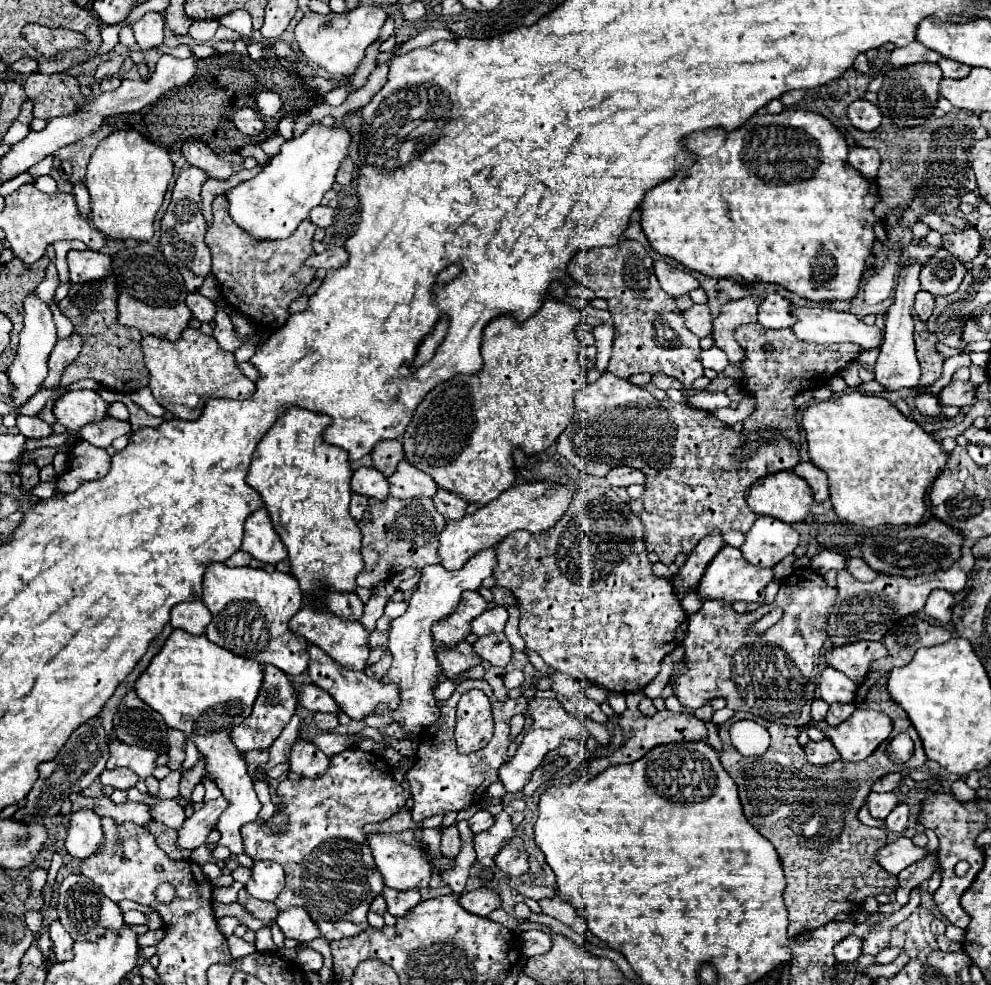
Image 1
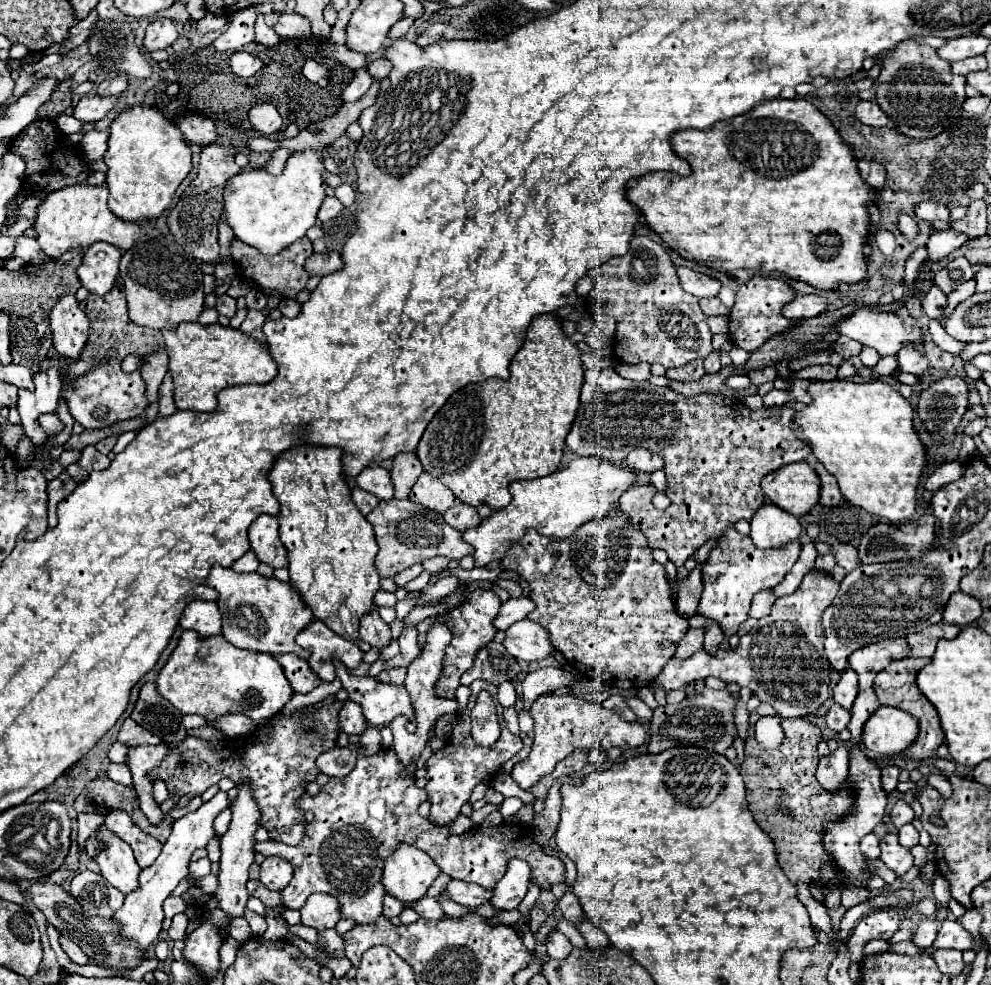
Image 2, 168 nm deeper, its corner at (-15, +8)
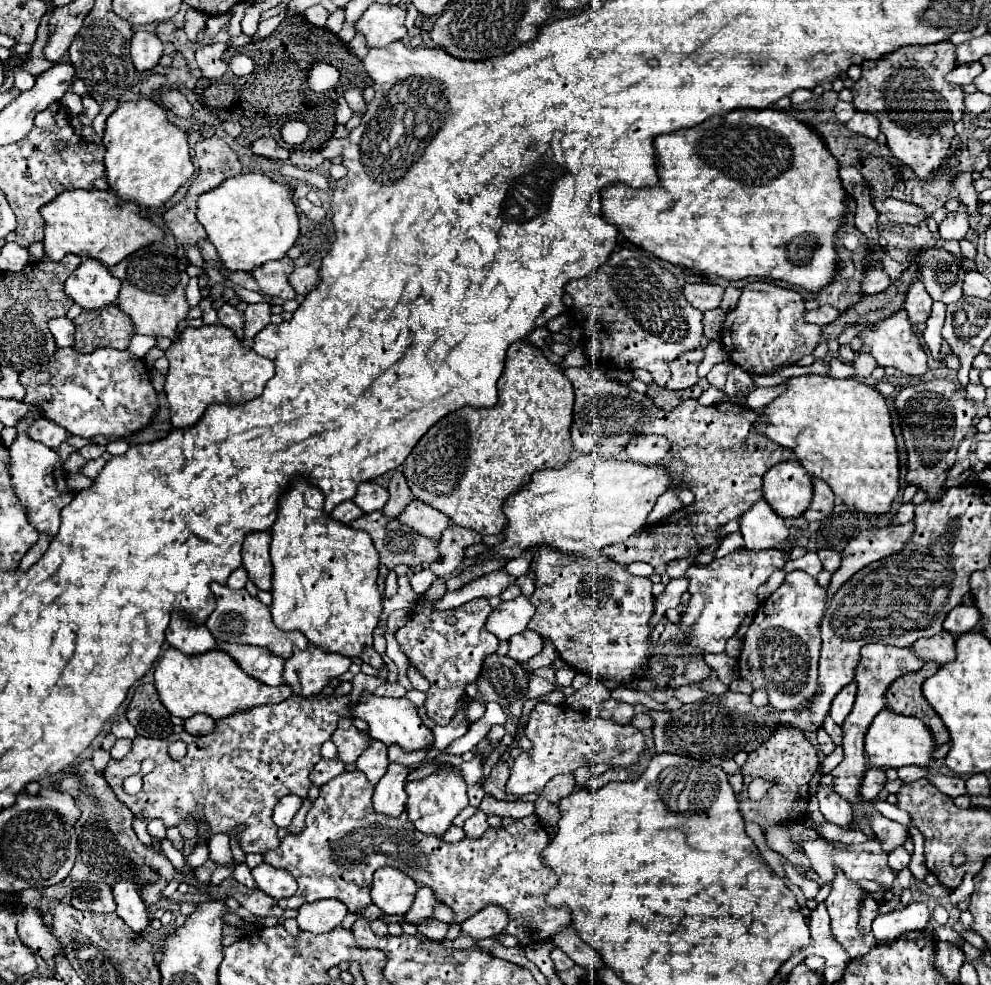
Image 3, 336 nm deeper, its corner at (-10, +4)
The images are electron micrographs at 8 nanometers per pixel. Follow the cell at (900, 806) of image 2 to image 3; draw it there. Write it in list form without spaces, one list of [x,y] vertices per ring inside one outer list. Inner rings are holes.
[[[866,812],[866,820],[868,820],[870,828],[874,830],[876,840],[880,840],[882,850],[886,854],[894,852],[898,846],[902,846],[906,842],[906,826],[892,822],[878,812]]]

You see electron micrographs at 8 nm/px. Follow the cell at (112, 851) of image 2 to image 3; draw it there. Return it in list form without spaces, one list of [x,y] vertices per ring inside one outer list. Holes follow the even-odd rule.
[[[120,880],[116,886],[114,886],[114,900],[116,900],[116,914],[134,930],[134,932],[144,932],[146,926],[150,924],[150,918],[148,918],[148,912],[146,912],[146,906],[136,890],[134,884],[126,882],[126,880]]]

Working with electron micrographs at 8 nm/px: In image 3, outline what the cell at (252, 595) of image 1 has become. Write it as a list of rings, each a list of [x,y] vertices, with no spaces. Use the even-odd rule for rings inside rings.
[[[216,582],[210,584],[210,590],[216,598],[216,610],[206,620],[206,628],[212,632],[212,636],[216,640],[256,644],[256,646],[262,646],[262,648],[270,650],[270,654],[276,654],[284,660],[292,656],[294,648],[304,650],[308,646],[308,640],[304,634],[298,634],[298,632],[284,634],[282,630],[278,630],[272,622],[268,606],[264,606],[258,598],[252,598],[246,590],[230,590],[228,586],[218,586]]]

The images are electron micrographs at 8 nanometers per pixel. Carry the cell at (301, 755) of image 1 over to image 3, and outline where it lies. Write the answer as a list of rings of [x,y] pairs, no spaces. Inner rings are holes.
[[[334,758],[334,760],[320,760],[316,766],[314,766],[314,770],[310,772],[310,782],[314,784],[314,786],[322,786],[324,782],[328,782],[328,780],[332,780],[332,778],[336,778],[338,774],[342,774],[346,768],[344,768],[344,762],[342,760],[338,760],[338,758]]]

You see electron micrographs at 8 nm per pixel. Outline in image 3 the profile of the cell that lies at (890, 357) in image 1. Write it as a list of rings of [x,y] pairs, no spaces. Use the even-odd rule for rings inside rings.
[[[960,208],[956,212],[950,212],[944,218],[944,222],[940,224],[938,234],[944,240],[958,240],[960,242],[960,240],[966,238],[968,230],[970,230],[970,214],[964,208]]]

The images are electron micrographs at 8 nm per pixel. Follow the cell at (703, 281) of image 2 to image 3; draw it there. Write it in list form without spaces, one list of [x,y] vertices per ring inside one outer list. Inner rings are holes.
[[[686,284],[684,294],[694,308],[698,308],[700,312],[706,312],[720,306],[724,288],[718,284]]]

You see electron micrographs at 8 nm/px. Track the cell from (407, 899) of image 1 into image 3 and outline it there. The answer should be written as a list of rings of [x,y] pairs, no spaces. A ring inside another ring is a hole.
[[[432,918],[432,920],[426,920],[426,922],[418,924],[418,934],[438,942],[438,940],[444,940],[448,928],[450,928],[450,924],[444,924],[444,922],[438,922],[438,920]]]

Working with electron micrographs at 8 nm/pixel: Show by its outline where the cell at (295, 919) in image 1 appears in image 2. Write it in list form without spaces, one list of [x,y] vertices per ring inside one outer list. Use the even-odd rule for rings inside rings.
[[[311,894],[307,898],[307,904],[299,912],[303,926],[317,928],[319,932],[335,928],[335,924],[341,918],[339,902],[335,902],[335,898],[331,898],[329,894]]]

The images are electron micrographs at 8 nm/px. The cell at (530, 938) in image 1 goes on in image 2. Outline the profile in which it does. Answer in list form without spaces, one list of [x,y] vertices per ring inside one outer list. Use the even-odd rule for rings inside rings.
[[[555,930],[555,932],[549,934],[549,938],[547,938],[547,954],[549,954],[549,958],[567,958],[571,948],[573,946],[571,946],[569,938],[563,932]]]

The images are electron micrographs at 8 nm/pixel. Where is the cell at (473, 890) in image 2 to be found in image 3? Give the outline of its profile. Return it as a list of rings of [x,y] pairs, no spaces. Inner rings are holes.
[[[420,886],[416,890],[416,898],[414,904],[410,906],[410,910],[404,914],[402,922],[412,922],[412,924],[420,924],[424,920],[428,920],[432,916],[434,906],[438,904],[438,900],[434,898],[432,890],[426,890],[426,886]]]

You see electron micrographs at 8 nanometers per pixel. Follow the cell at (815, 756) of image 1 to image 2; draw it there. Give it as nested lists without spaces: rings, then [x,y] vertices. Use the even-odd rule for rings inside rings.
[[[841,744],[837,750],[819,760],[815,776],[819,784],[823,784],[823,788],[837,790],[839,784],[847,778],[847,772],[849,772],[849,748]]]

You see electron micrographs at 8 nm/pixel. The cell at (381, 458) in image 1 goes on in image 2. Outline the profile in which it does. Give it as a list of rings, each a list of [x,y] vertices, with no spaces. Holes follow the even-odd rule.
[[[401,452],[393,458],[391,468],[391,480],[395,484],[395,498],[407,498],[411,492],[411,486],[421,476],[423,466],[415,452]]]

